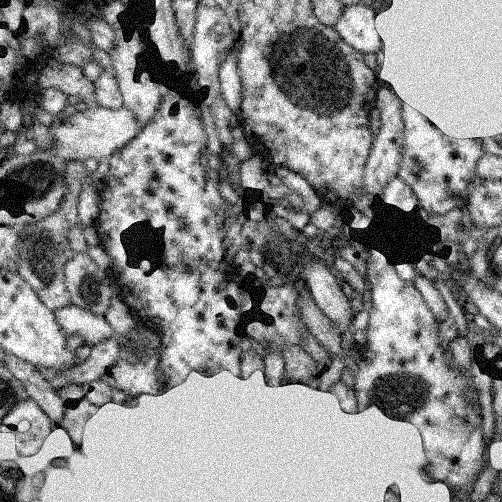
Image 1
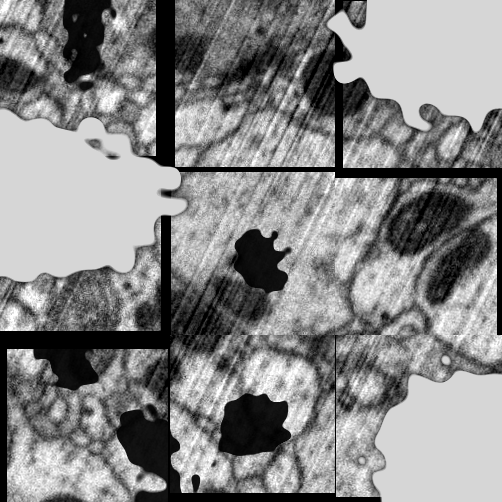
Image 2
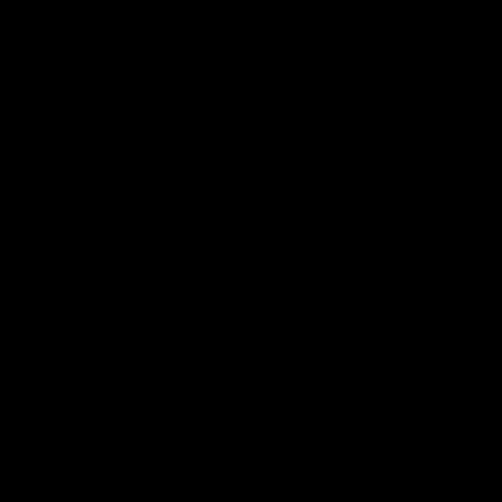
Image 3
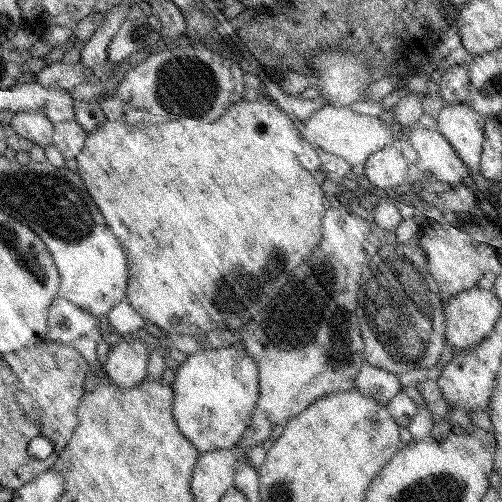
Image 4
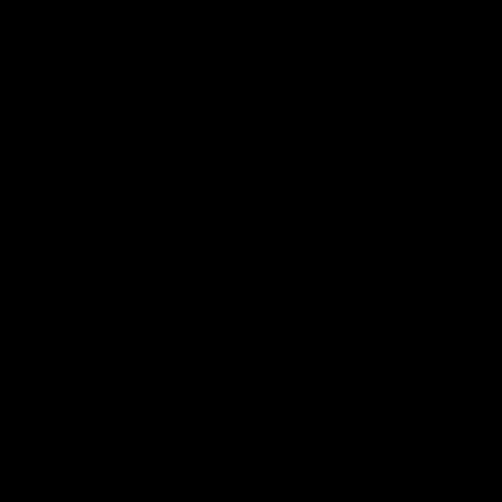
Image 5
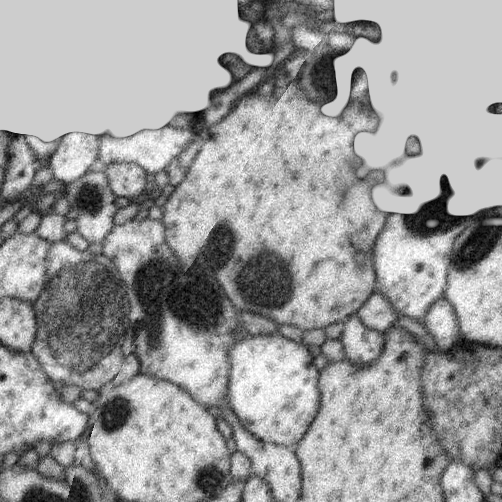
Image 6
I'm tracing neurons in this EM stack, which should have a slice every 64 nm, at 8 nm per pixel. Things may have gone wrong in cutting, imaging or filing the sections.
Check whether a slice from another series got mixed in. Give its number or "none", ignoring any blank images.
1

